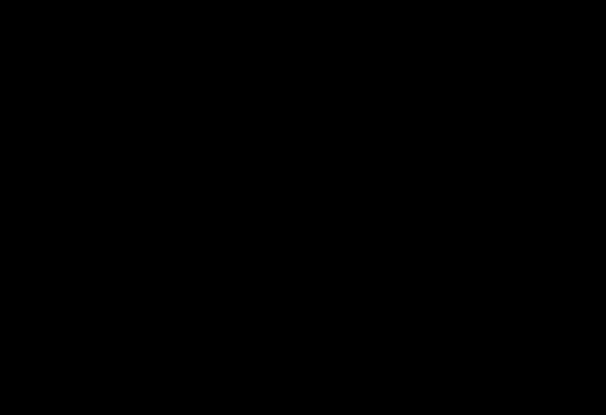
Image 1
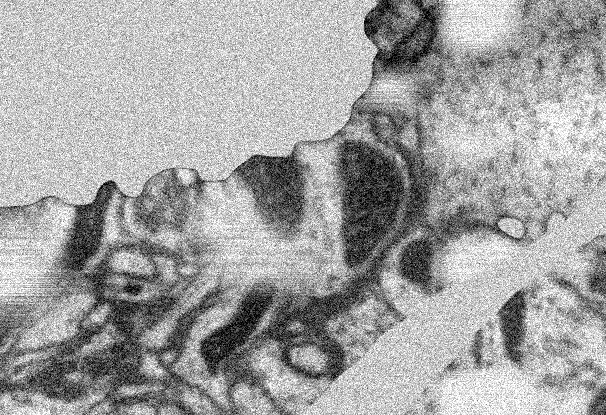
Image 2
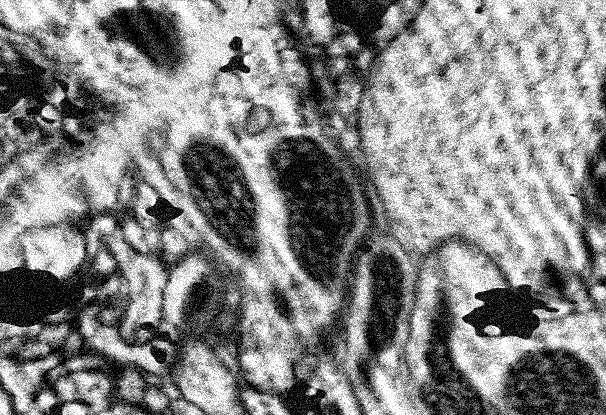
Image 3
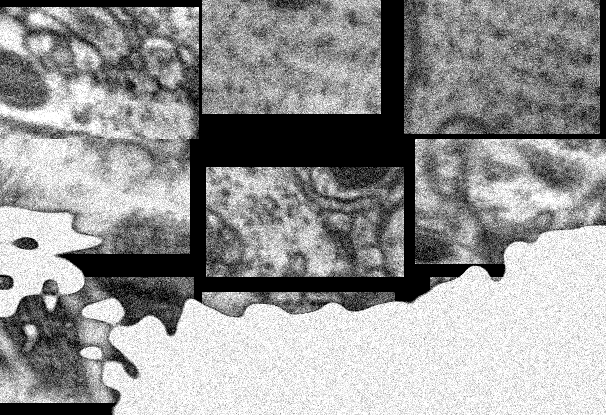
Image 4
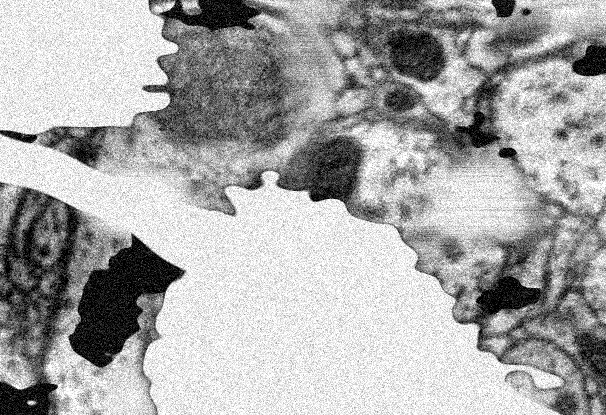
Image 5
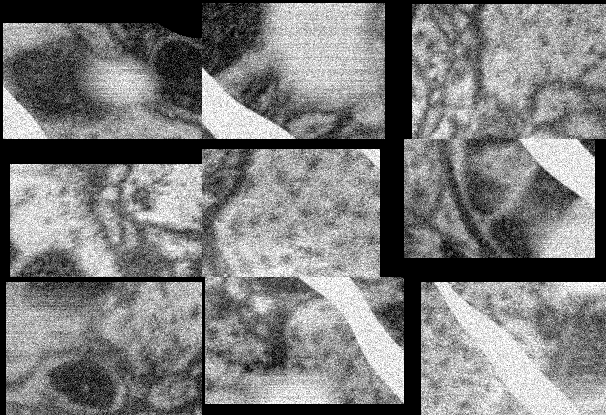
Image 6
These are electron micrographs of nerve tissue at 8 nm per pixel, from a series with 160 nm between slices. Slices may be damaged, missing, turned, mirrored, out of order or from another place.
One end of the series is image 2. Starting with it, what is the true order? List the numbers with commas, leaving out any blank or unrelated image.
2, 3, 4, 6, 5

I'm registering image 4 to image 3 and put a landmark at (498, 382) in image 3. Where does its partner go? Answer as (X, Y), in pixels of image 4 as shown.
(107, 232)

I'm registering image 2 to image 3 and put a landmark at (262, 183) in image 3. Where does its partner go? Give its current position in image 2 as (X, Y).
(320, 188)

